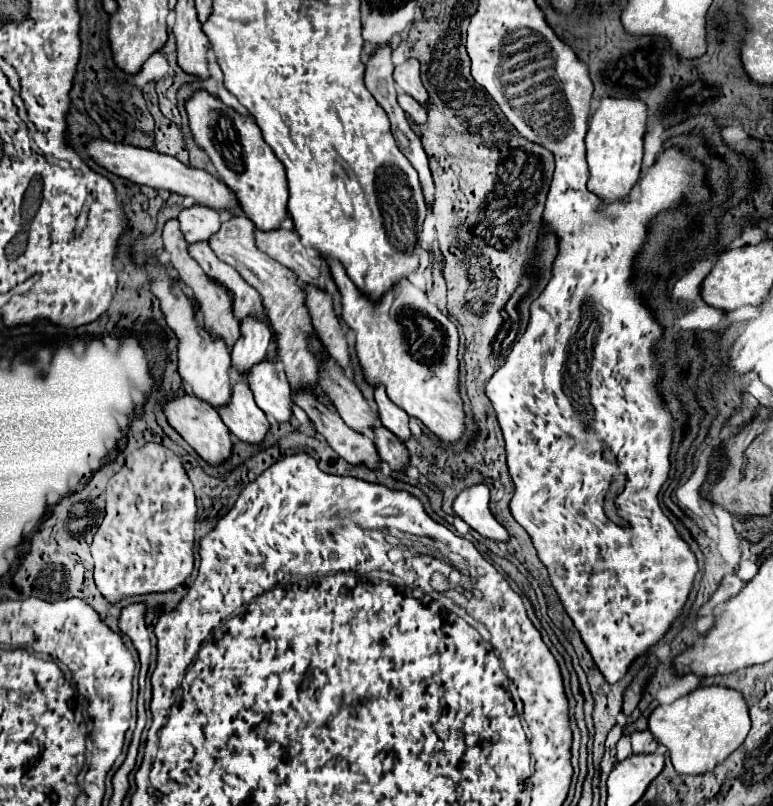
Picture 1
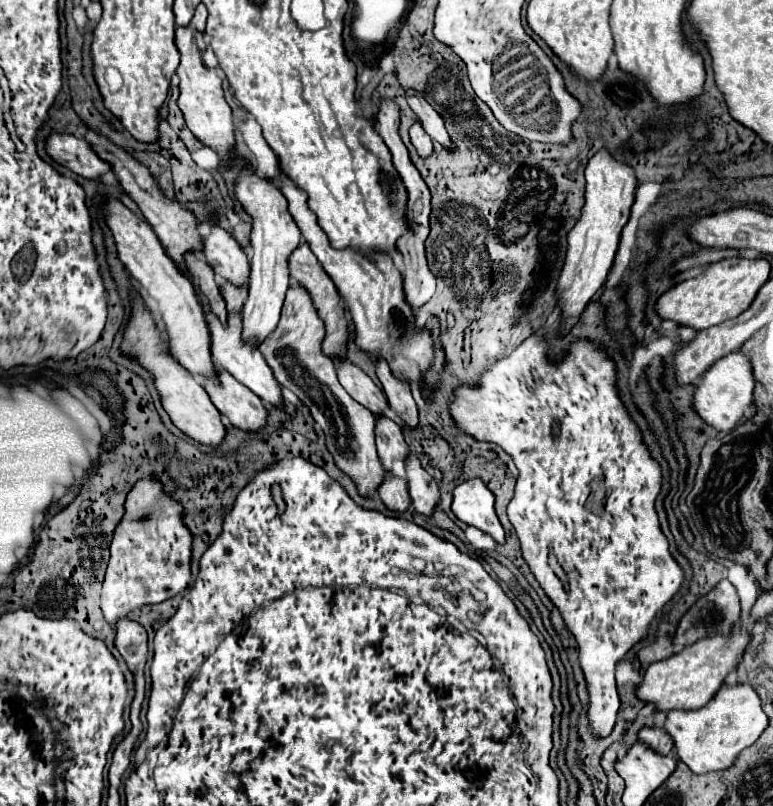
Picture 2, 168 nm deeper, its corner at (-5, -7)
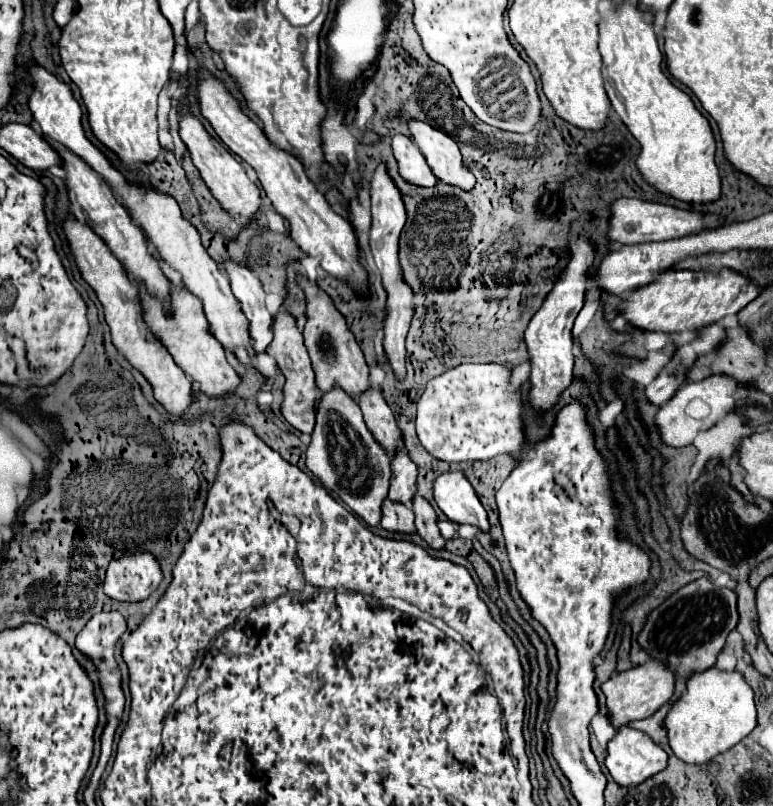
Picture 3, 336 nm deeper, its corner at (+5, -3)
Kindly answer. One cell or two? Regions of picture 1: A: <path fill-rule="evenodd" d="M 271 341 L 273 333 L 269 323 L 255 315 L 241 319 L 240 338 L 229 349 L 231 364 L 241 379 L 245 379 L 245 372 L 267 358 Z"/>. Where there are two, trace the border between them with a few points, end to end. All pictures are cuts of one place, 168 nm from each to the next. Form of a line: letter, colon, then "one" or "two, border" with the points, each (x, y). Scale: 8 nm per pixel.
A: one

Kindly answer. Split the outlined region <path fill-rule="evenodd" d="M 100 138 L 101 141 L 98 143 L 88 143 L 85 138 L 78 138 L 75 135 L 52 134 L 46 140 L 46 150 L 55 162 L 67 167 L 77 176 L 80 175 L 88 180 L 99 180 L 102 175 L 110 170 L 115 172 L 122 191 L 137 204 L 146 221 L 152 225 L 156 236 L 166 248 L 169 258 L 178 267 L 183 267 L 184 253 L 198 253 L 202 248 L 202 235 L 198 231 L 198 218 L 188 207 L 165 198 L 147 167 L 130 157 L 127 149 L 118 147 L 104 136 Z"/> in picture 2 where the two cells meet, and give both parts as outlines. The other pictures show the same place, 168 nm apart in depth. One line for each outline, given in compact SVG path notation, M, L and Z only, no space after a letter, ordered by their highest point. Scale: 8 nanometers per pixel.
M52 134L46 140L46 150L55 162L88 180L99 180L112 170L111 163L99 157L85 138Z
M101 136L98 143L90 143L93 150L96 150L99 157L109 161L112 165L112 171L115 172L118 184L122 191L137 204L146 221L152 225L156 236L166 248L167 255L173 260L178 267L183 267L184 253L201 251L202 235L198 231L198 218L189 210L188 207L181 206L174 200L167 199L163 196L155 178L150 175L149 170L136 159L130 157L127 149L118 147L109 139Z

